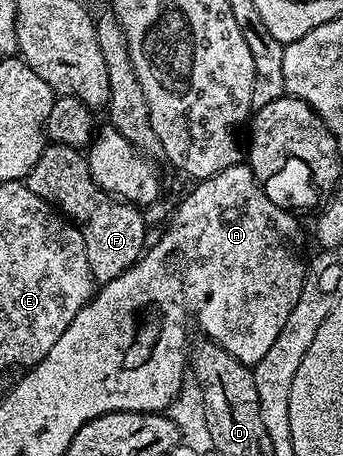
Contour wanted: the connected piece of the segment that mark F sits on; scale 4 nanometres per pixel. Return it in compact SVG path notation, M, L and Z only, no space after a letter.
M60 142L44 146L37 164L33 164L26 176L25 185L29 192L41 196L79 227L96 283L113 281L143 257L148 245L144 211L134 202L124 202L98 186L82 149Z

